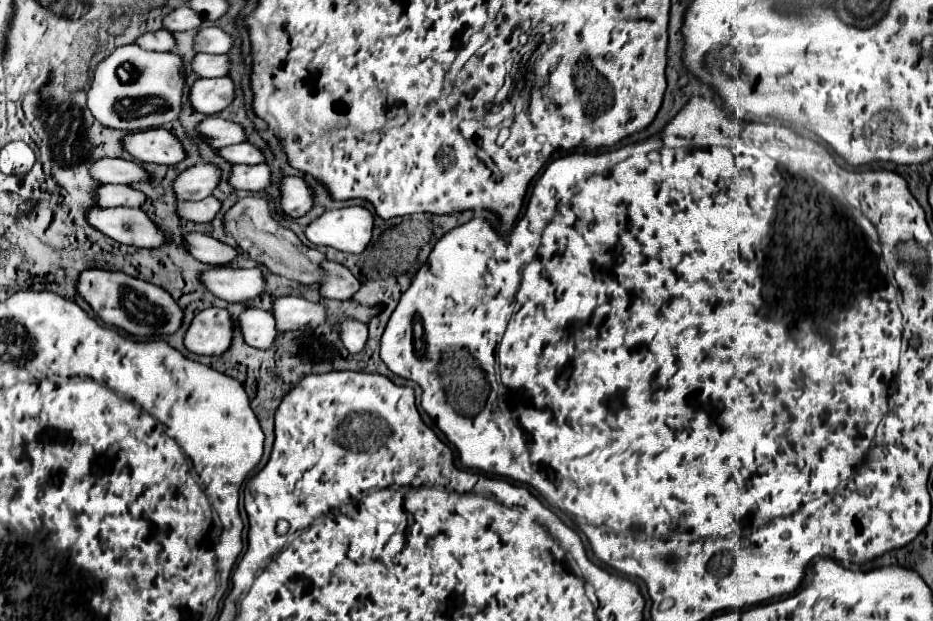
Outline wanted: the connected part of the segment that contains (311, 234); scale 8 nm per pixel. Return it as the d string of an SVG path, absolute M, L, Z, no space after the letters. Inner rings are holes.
M351 205L325 211L319 219L307 225L305 235L315 245L333 247L345 253L363 253L371 241L373 227L373 213L363 205Z

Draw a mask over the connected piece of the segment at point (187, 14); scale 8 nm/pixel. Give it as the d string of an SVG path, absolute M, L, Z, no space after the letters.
M179 7L173 13L169 13L163 21L165 29L171 33L177 31L189 31L189 29L199 29L203 23L201 15L197 15L197 11L193 11L191 7Z

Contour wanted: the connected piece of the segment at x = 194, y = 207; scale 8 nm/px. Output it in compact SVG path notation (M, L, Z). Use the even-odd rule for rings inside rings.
M209 195L209 199L203 199L203 201L181 201L177 213L183 219L207 223L207 221L213 221L217 217L217 213L221 211L221 205L223 203L217 197Z

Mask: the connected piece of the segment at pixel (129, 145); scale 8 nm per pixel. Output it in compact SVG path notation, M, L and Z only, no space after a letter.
M147 129L127 135L123 147L141 163L179 165L187 157L181 139L167 129Z

